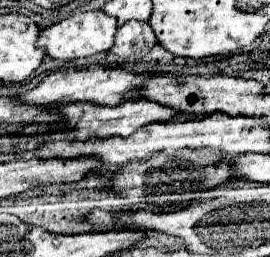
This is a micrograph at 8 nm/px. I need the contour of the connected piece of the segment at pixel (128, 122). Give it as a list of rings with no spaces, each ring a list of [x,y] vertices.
[[[136,99],[136,101],[126,101],[122,105],[116,107],[106,107],[106,105],[92,105],[92,103],[68,103],[64,107],[60,107],[60,113],[66,119],[66,127],[70,131],[76,133],[78,141],[86,141],[92,135],[96,137],[130,137],[134,131],[138,131],[138,127],[144,127],[146,123],[156,123],[156,121],[170,121],[174,119],[178,113],[170,107],[164,107],[160,103],[148,101],[148,99]]]

